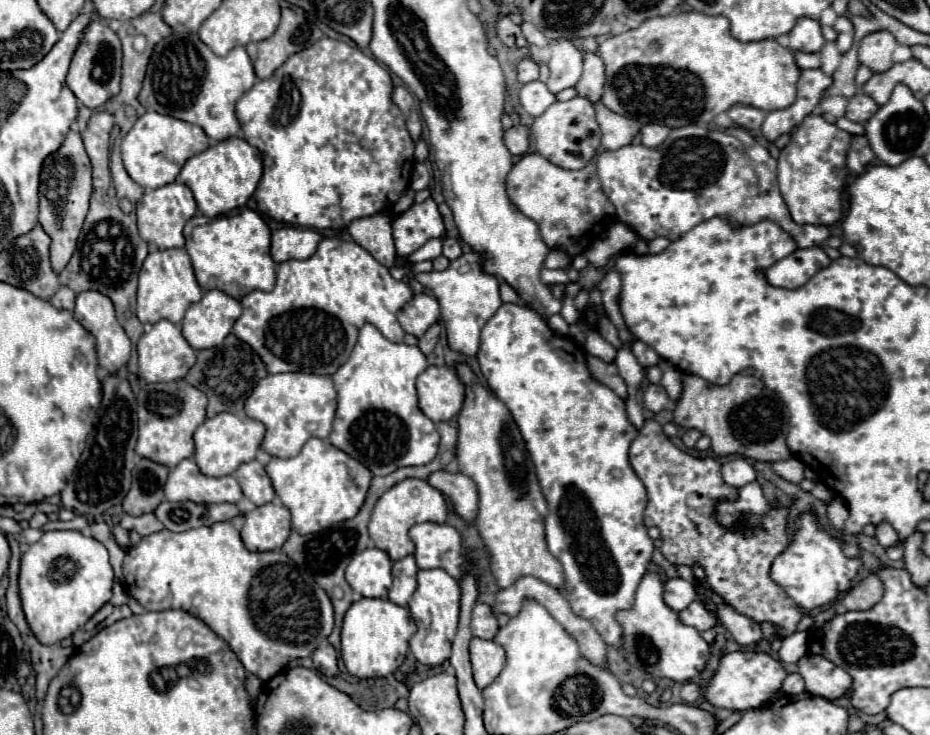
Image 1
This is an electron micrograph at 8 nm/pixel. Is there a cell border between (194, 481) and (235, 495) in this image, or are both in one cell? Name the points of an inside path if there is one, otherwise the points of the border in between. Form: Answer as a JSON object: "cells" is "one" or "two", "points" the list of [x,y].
{"cells":"one","points":[[203,493]]}

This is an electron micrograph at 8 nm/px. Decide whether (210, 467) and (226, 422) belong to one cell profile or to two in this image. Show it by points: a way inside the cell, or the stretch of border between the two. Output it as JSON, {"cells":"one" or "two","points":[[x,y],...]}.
{"cells":"one","points":[[208,469],[203,465]]}

